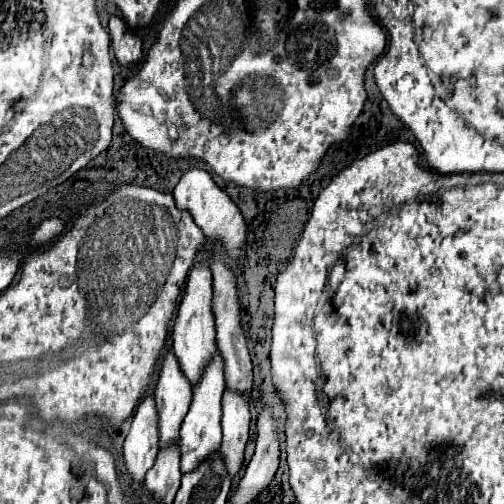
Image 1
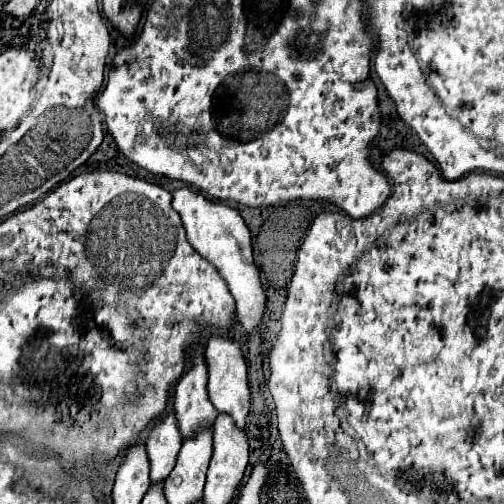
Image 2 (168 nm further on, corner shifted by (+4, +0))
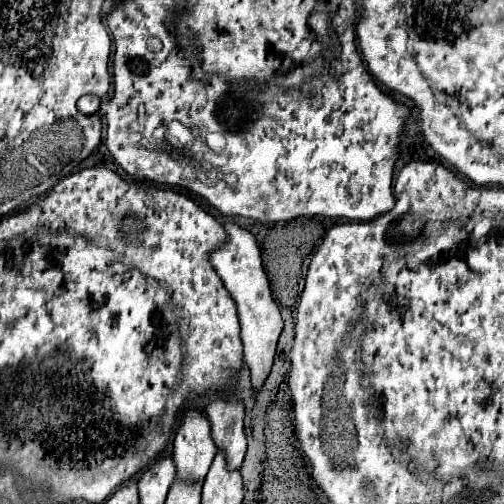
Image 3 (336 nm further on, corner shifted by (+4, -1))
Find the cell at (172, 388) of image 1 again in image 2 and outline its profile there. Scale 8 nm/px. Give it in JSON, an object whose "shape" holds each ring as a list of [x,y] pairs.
{"shape":[[[173,414],[165,416],[151,428],[145,448],[147,448],[147,456],[149,456],[151,484],[165,482],[167,476],[171,474],[171,470],[175,468],[177,454],[181,448],[181,434],[177,430]]]}

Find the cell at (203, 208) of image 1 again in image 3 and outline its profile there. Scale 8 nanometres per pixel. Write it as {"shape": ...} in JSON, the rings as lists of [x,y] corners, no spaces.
{"shape":[[[223,223],[223,229],[225,229],[227,237],[215,251],[209,253],[209,259],[211,259],[209,263],[213,265],[213,269],[217,271],[225,289],[229,291],[229,295],[233,297],[233,301],[237,305],[239,323],[241,323],[243,357],[251,369],[251,383],[255,389],[259,389],[273,365],[277,339],[283,331],[283,319],[281,319],[277,303],[271,297],[269,281],[263,271],[261,253],[259,253],[255,237],[247,229],[235,225],[235,223]]]}

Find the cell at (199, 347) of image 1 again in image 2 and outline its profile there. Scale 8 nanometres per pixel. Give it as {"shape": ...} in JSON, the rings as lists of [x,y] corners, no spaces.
{"shape":[[[197,352],[193,368],[187,370],[177,382],[173,406],[183,440],[195,436],[203,428],[213,426],[217,410],[207,396],[207,366],[201,352]]]}

